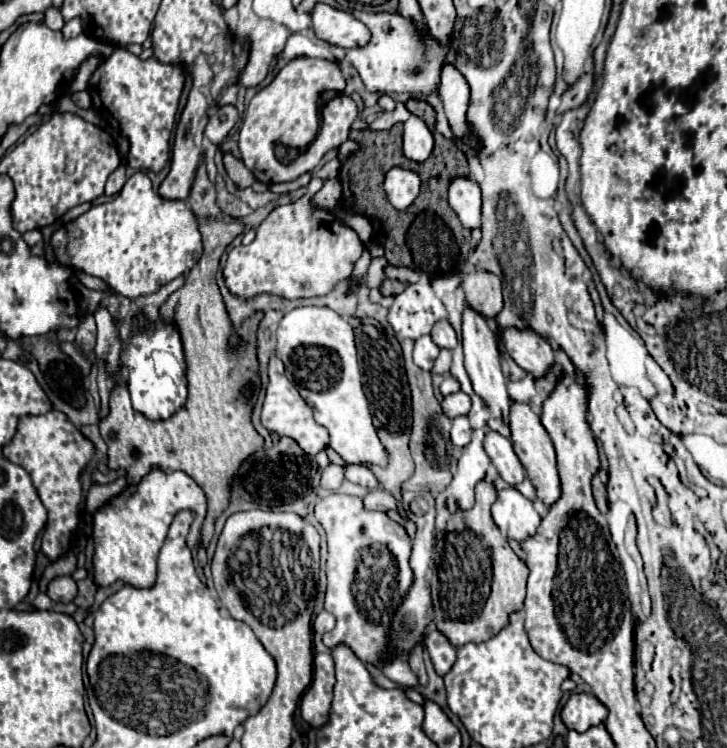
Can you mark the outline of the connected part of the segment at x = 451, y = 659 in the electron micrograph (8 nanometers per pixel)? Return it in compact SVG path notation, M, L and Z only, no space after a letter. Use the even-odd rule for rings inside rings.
M430 630L424 644L432 658L436 674L446 676L450 672L452 664L456 662L456 648L452 644L448 644L448 638L438 630Z

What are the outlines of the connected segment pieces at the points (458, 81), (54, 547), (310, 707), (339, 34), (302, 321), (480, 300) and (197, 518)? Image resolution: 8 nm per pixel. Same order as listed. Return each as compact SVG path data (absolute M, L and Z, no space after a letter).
M444 66L442 80L440 80L440 98L444 102L446 116L450 120L456 140L468 140L470 146L474 146L472 134L470 134L470 124L466 122L468 96L470 96L470 92L468 92L468 84L466 84L464 76L460 76L460 72L456 72L456 68Z
M50 410L44 416L22 416L12 444L4 446L4 456L30 474L34 488L48 510L48 526L42 536L42 552L50 562L68 552L72 532L78 526L78 504L82 494L80 474L92 452L94 446L58 410Z
M326 654L314 656L314 680L300 700L300 716L312 728L322 728L330 716L332 688L334 688L334 660Z
M318 2L310 12L310 16L312 16L314 34L328 44L342 48L356 48L368 44L370 40L368 28L344 10Z
M302 306L290 310L282 318L276 338L276 356L284 362L288 378L298 388L310 390L300 392L300 396L312 408L314 420L328 430L330 448L334 448L348 464L386 464L388 454L376 436L360 382L352 326L328 306Z
M472 272L462 278L462 288L466 304L482 314L484 318L494 318L502 308L502 282L490 272Z
M154 468L138 484L126 486L126 490L106 502L92 520L94 538L94 584L110 586L116 580L124 580L134 588L152 588L156 582L156 558L168 534L172 518L180 510L194 512L187 546L196 547L200 539L200 526L206 516L206 496L202 488L184 472L164 474Z

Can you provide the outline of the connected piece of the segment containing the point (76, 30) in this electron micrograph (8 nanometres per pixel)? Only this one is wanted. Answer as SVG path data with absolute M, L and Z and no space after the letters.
M80 18L68 20L68 22L64 24L64 28L62 28L62 34L64 34L66 38L74 38L76 34L82 34L82 20L80 20Z

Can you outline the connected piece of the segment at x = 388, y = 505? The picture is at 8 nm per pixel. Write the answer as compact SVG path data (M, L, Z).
M374 490L374 492L368 492L364 498L364 508L366 510L394 510L396 508L396 500L390 492L384 492L384 490Z

